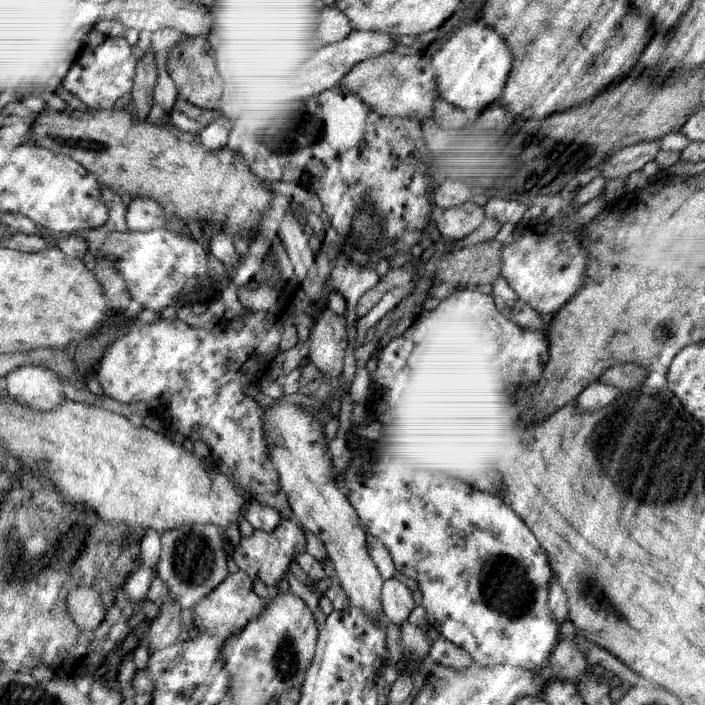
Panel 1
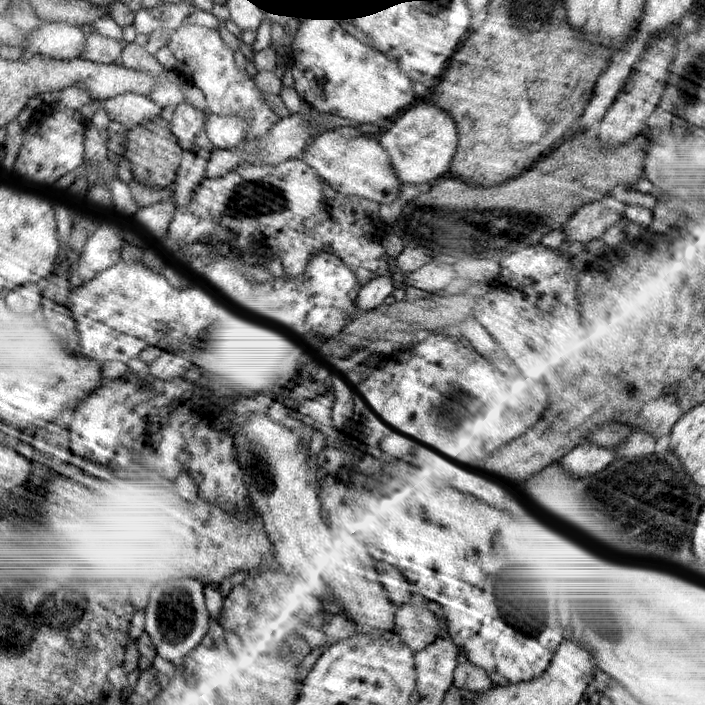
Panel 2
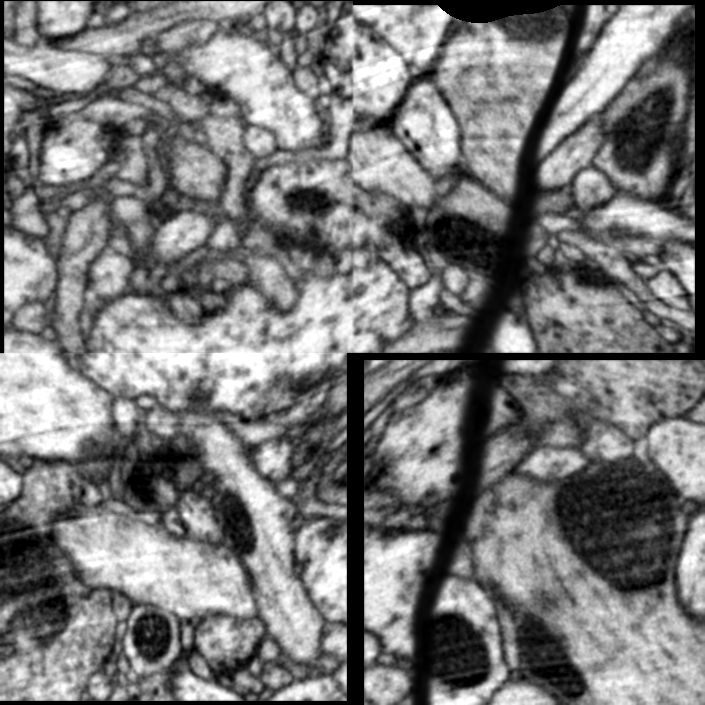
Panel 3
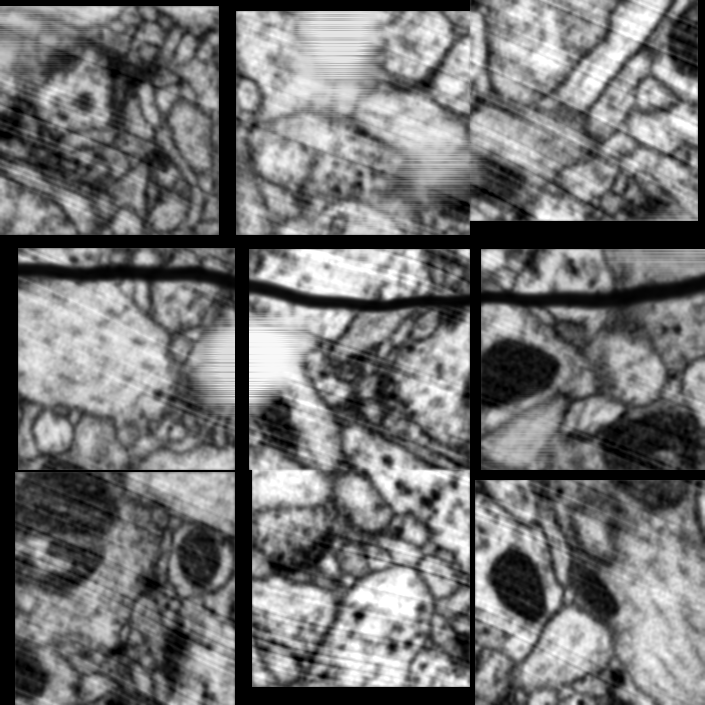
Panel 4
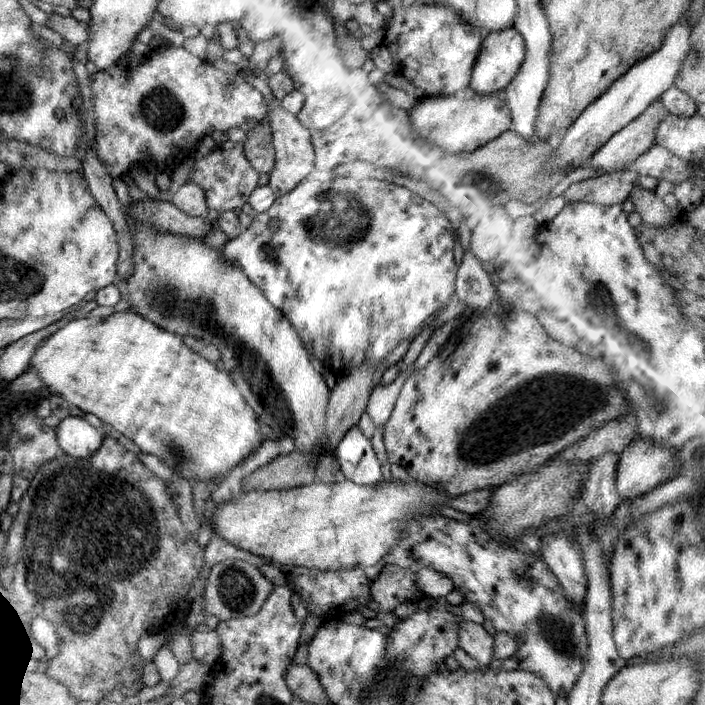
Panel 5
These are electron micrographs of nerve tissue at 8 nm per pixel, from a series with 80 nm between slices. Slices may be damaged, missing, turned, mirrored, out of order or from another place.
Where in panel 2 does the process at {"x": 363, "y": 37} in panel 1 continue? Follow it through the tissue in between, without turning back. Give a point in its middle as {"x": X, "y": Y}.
{"x": 286, "y": 143}

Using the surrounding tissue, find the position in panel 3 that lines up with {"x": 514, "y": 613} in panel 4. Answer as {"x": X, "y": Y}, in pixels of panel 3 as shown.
{"x": 445, "y": 681}

